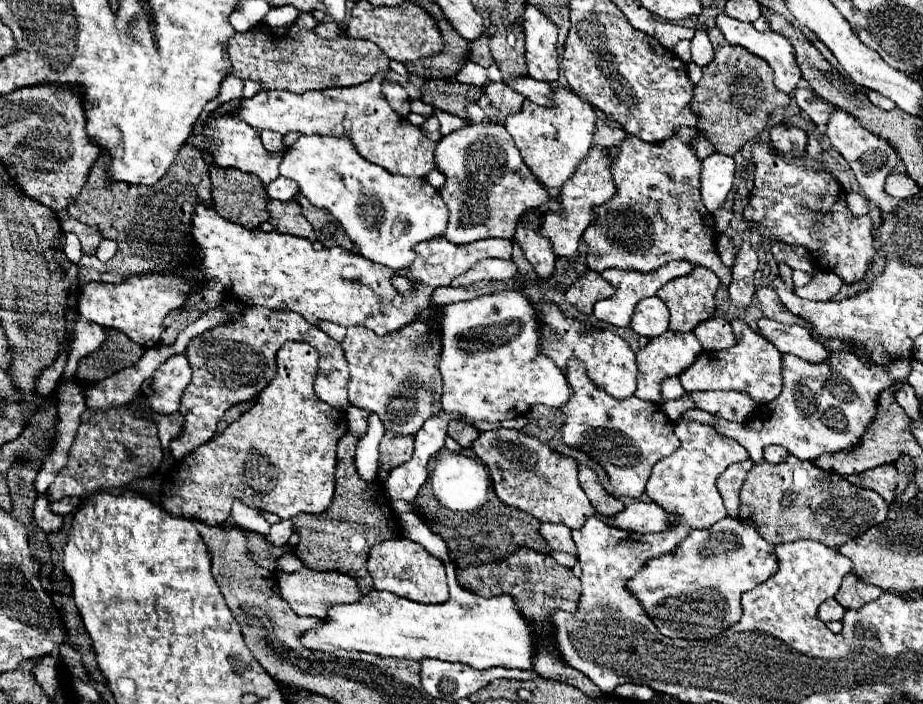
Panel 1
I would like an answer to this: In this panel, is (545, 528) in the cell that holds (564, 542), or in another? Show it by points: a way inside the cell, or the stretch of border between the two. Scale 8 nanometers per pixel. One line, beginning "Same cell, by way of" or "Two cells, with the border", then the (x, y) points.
Same cell, by way of (561, 537)

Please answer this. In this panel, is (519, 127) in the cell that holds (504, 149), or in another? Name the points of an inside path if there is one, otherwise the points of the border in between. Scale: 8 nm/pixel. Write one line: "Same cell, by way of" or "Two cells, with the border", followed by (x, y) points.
Two cells, with the border (505, 124), (506, 131), (512, 136), (524, 163), (553, 192)

